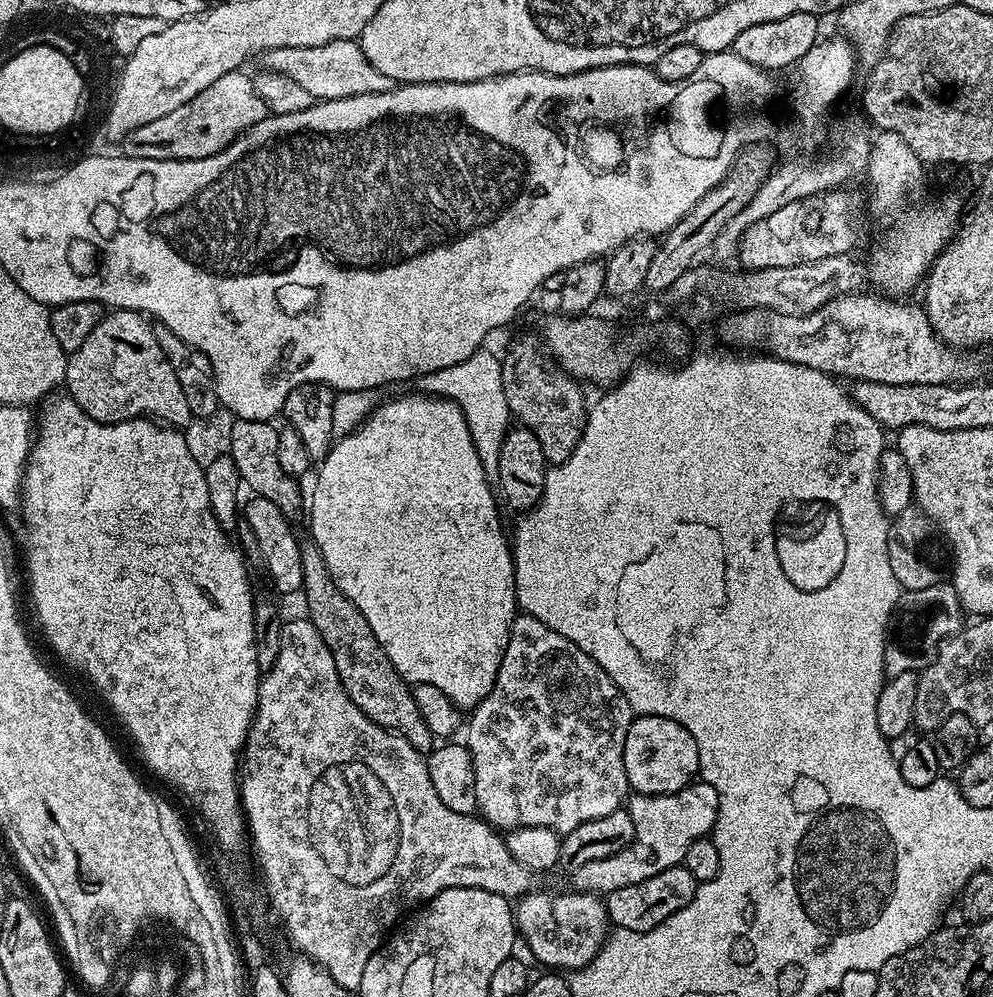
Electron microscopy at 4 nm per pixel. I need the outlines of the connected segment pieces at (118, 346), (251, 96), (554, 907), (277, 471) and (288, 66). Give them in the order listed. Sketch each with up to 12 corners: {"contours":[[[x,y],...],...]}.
{"contours":[[[136,310],[73,348],[67,395],[103,424],[194,417]],[[237,70],[186,106],[146,122],[123,151],[197,160],[226,150],[266,115]],[[529,891],[519,935],[548,970],[575,970],[610,928],[590,892]],[[233,419],[230,455],[243,483],[292,518],[297,481],[278,460],[281,429]],[[356,40],[263,53],[316,102],[389,92]]]}

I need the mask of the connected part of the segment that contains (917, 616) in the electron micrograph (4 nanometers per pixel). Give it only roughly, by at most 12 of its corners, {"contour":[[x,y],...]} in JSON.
{"contour":[[951,583],[905,591],[884,670],[921,673],[962,627]]}

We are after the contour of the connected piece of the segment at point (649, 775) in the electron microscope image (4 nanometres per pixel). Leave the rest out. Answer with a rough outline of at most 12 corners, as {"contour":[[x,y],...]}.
{"contour":[[637,715],[626,734],[628,787],[682,790],[700,771],[678,722]]}

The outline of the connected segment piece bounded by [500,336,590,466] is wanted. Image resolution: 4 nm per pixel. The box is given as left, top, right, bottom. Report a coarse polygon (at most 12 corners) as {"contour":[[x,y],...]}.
{"contour":[[520,336],[503,353],[513,417],[555,466],[574,454],[583,387]]}

